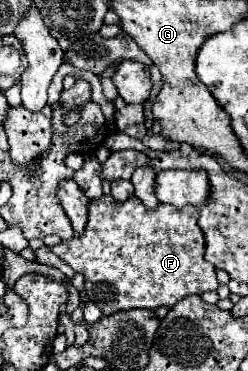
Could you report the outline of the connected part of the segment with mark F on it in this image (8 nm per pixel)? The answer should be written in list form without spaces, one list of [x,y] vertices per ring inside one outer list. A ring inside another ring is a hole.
[[[103,195],[99,201],[89,201],[87,211],[89,211],[89,219],[87,219],[87,227],[85,227],[83,235],[79,235],[79,237],[75,237],[75,239],[71,239],[71,241],[61,243],[59,247],[55,247],[55,249],[59,249],[59,251],[55,251],[55,253],[59,255],[59,259],[63,259],[67,265],[71,265],[73,271],[77,271],[77,273],[81,273],[81,275],[85,277],[85,293],[87,293],[89,301],[95,303],[95,305],[103,311],[103,315],[113,315],[113,313],[117,313],[117,311],[137,309],[137,307],[139,307],[139,309],[173,307],[179,299],[183,299],[183,297],[187,297],[187,295],[201,295],[201,293],[205,293],[205,291],[215,291],[215,289],[217,289],[219,281],[217,281],[217,277],[215,277],[215,267],[205,261],[205,235],[201,233],[201,227],[199,227],[199,223],[197,223],[197,221],[199,221],[199,209],[197,209],[197,207],[191,207],[191,205],[189,205],[189,207],[183,207],[183,209],[175,209],[173,205],[159,205],[157,209],[151,209],[151,211],[149,211],[149,209],[143,207],[143,203],[141,203],[137,197],[129,197],[127,201],[117,203],[117,201],[113,201],[111,195]]]

